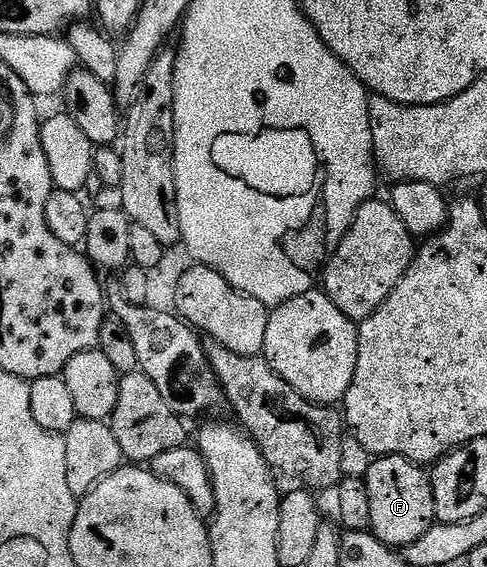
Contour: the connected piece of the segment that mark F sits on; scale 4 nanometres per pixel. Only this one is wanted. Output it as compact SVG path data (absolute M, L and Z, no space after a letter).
M378 456L374 459L373 464L367 470L367 474L363 477L365 485L367 486L367 494L371 498L371 531L377 539L382 540L383 543L389 545L393 550L404 550L408 548L411 542L415 542L415 538L423 538L423 534L427 534L427 530L435 522L435 498L433 497L433 481L430 473L426 471L422 465L413 464L407 458L402 456Z

